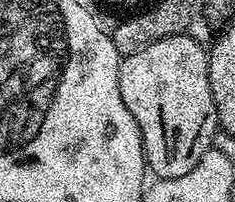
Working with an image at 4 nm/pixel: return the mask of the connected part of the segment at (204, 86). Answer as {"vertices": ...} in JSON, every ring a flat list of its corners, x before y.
{"vertices":[[190,34,152,42,152,46,136,50,136,54,121,57,118,66,120,98,124,98,128,114,136,118,147,169,159,180,188,174,219,135,216,102,208,78,209,65,207,49]]}

